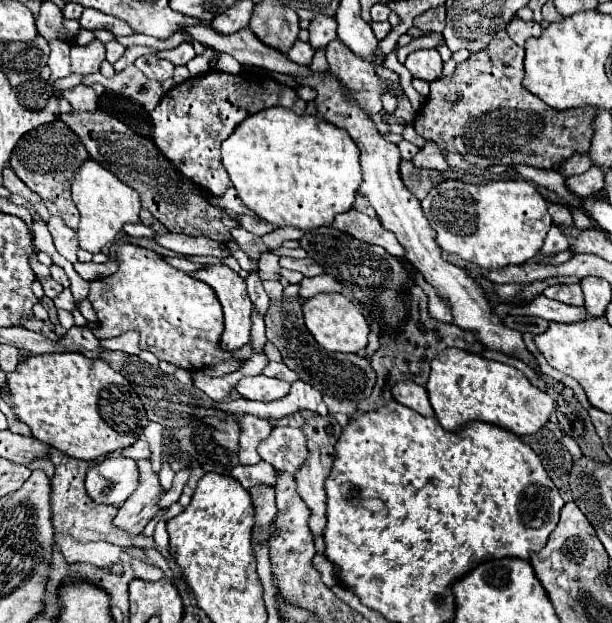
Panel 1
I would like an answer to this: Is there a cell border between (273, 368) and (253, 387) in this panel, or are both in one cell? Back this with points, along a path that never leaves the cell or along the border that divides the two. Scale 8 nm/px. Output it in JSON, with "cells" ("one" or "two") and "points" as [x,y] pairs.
{"cells":"two","points":[[263,373],[265,374],[265,376],[280,378],[291,383]]}

